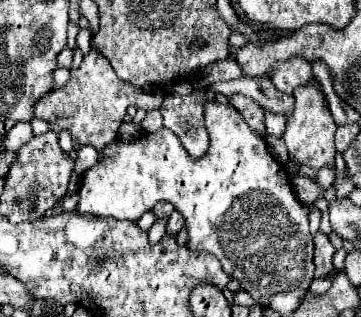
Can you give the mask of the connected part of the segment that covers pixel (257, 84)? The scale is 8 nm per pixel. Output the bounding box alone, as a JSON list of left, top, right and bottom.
[209,78,293,116]

